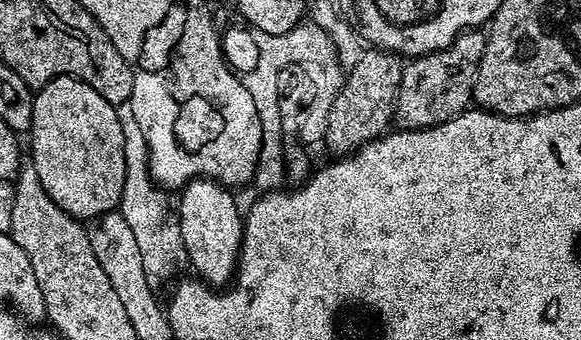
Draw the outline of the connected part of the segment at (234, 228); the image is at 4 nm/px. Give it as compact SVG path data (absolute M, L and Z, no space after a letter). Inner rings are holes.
M201 178L185 184L179 196L178 215L187 263L192 264L196 271L193 273L205 284L227 285L236 275L240 244L244 240L244 216L238 210L235 195L216 180Z

